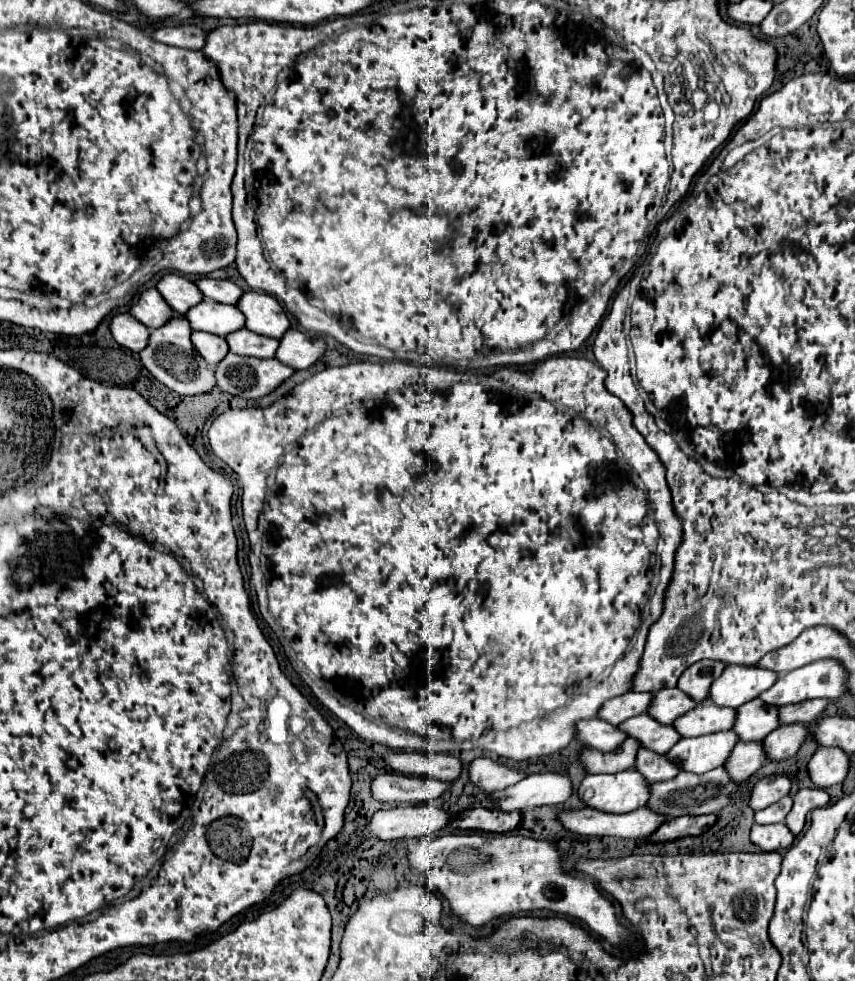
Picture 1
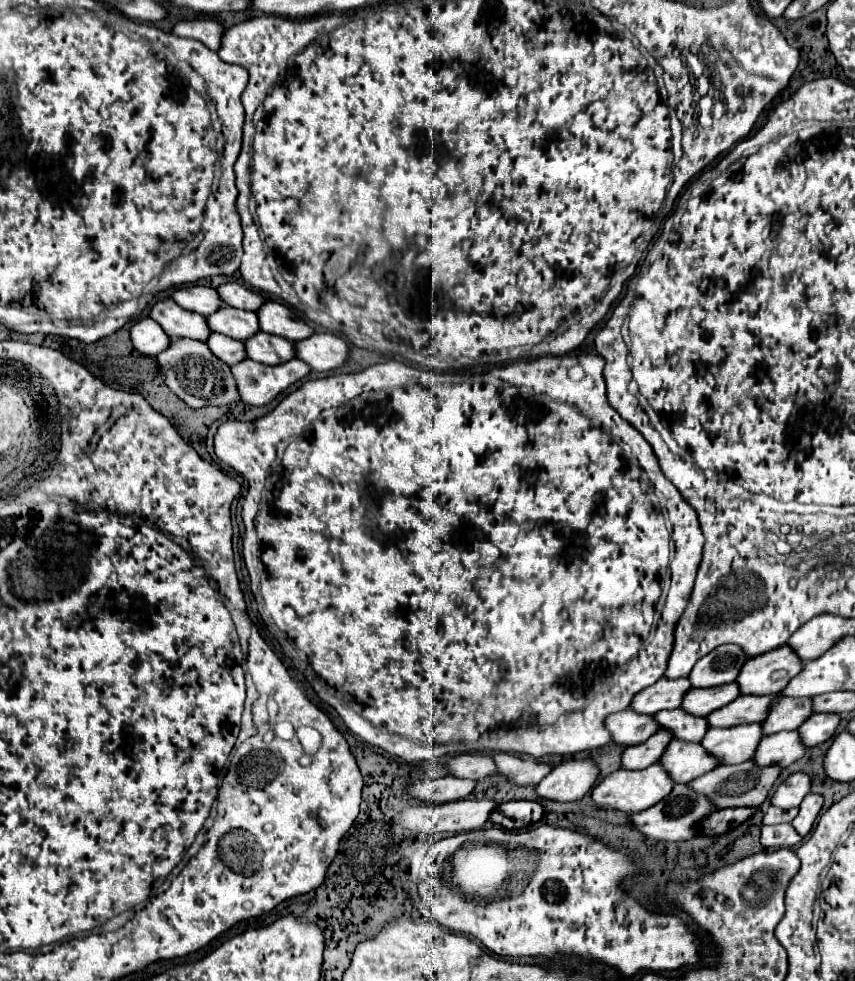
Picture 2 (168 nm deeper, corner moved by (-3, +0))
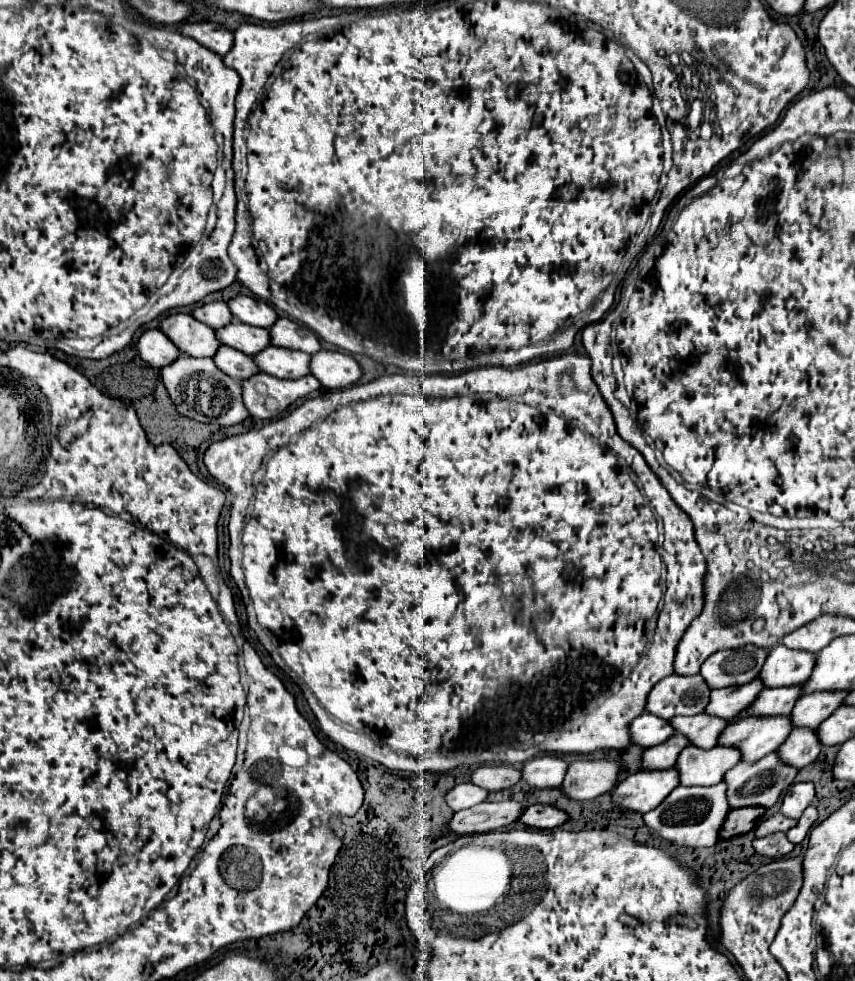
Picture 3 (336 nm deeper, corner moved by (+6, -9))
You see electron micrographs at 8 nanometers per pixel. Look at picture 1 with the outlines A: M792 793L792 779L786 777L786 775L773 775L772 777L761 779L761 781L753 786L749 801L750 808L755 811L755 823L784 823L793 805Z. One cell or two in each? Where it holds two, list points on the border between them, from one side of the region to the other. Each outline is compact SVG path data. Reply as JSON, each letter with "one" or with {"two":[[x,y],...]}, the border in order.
{"A":{"two":[[791,795],[785,795],[755,812]]}}

